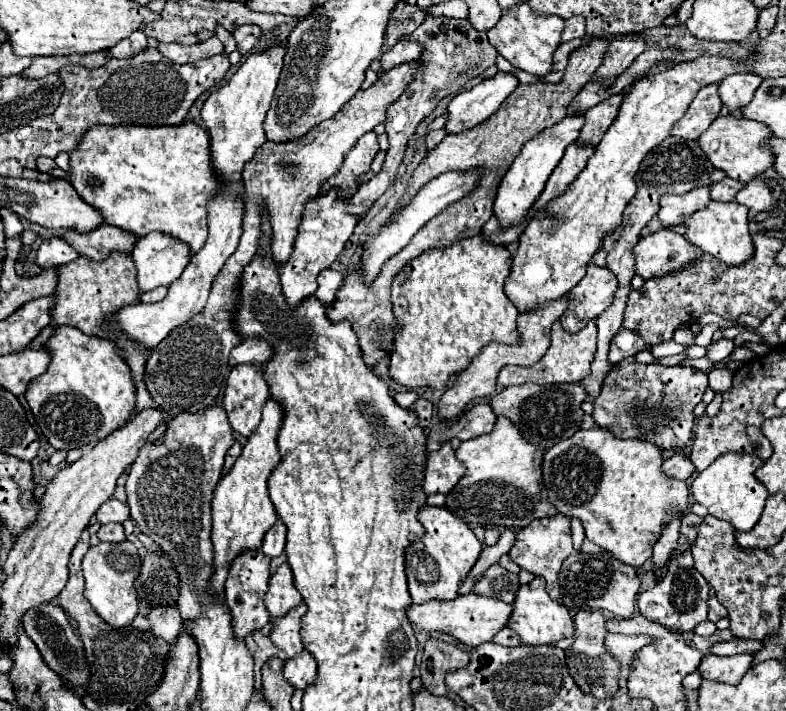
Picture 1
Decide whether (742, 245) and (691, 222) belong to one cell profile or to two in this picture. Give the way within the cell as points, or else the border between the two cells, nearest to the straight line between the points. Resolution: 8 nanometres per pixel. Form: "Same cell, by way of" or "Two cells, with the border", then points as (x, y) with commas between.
Same cell, by way of (720, 240)

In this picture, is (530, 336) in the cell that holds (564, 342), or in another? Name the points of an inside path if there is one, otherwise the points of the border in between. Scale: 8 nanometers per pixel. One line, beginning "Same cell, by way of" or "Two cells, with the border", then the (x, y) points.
Two cells, with the border (498, 389), (497, 378), (502, 367), (506, 365), (530, 366), (537, 363), (546, 354), (551, 343), (552, 325), (559, 320)

